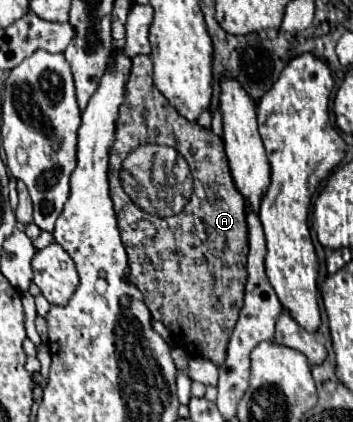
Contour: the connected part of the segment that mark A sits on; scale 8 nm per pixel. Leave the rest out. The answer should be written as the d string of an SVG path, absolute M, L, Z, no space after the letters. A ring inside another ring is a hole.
M149 56L133 58L125 102L119 108L117 138L109 158L109 190L121 242L129 256L129 282L141 290L151 316L171 330L177 346L189 356L201 356L221 366L225 362L229 334L243 306L247 282L249 240L245 202L233 184L223 140L177 114L153 84L153 62ZM147 142L177 146L177 152L191 166L195 180L193 196L179 216L149 216L121 188L119 170L123 160L131 150Z

